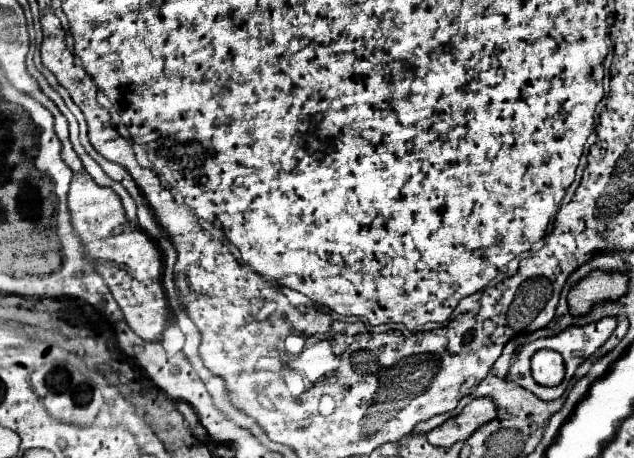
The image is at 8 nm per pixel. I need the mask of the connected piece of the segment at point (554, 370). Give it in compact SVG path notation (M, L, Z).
M539 350L531 360L533 378L541 386L559 386L565 378L565 364L559 352Z

